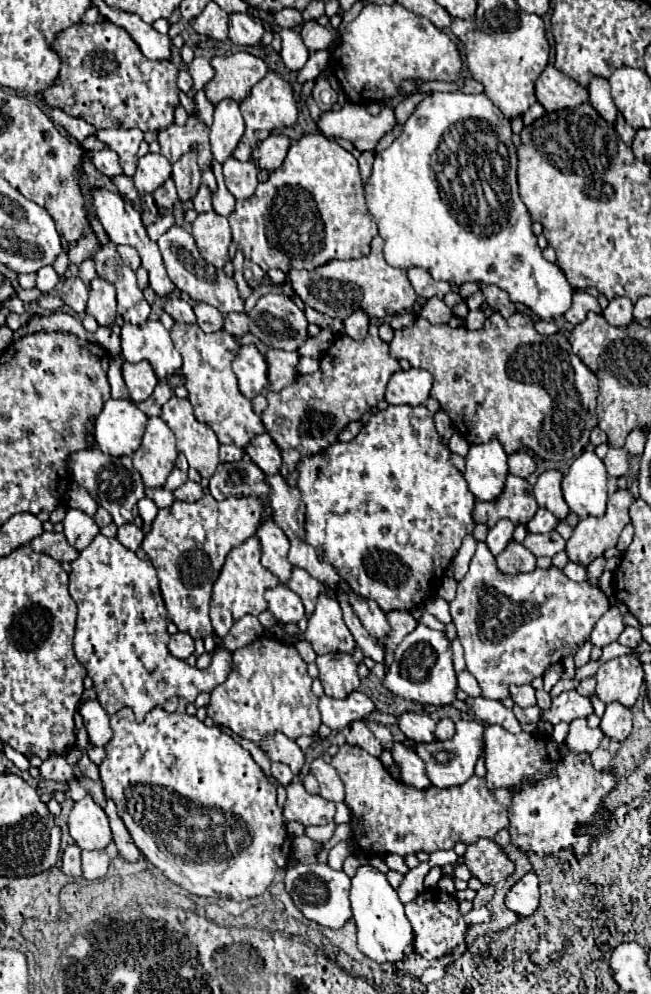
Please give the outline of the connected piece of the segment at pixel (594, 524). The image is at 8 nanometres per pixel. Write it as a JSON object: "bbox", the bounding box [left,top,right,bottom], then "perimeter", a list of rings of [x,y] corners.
{"bbox":[566,489,634,565],"perimeter":[[[618,489],[608,499],[608,509],[604,517],[586,517],[578,523],[572,537],[566,543],[566,553],[570,561],[590,565],[596,557],[616,545],[620,531],[630,523],[628,509],[634,503],[630,489]]]}

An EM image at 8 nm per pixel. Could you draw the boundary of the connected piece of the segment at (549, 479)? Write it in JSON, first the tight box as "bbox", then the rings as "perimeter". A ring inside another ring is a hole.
{"bbox":[534,469,568,519],"perimeter":[[[556,469],[544,471],[536,485],[534,485],[534,495],[540,507],[552,511],[556,517],[564,519],[568,515],[568,505],[562,497],[562,489],[560,489],[560,481],[562,481],[562,473]]]}

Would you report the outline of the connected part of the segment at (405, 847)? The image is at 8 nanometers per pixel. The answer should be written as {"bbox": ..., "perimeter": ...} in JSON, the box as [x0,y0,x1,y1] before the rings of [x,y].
{"bbox":[330,745,512,855],"perimeter":[[[342,745],[338,755],[332,757],[330,765],[338,771],[344,787],[346,787],[346,799],[344,803],[350,807],[352,811],[352,823],[356,831],[362,833],[364,837],[364,845],[370,853],[376,855],[386,855],[386,853],[396,853],[396,855],[408,855],[408,853],[434,853],[434,851],[442,851],[442,849],[452,849],[458,841],[462,843],[474,843],[480,837],[488,837],[494,839],[494,835],[508,827],[508,807],[512,801],[512,793],[508,789],[496,789],[494,795],[492,791],[486,789],[486,783],[482,777],[472,775],[466,783],[452,787],[452,789],[438,789],[438,787],[428,787],[428,789],[416,789],[416,787],[408,787],[406,783],[396,781],[380,763],[378,757],[368,755],[364,749],[360,747],[350,747],[350,745]]]}

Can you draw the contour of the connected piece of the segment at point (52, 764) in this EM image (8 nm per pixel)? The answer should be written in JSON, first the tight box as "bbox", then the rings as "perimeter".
{"bbox":[38,753,74,781],"perimeter":[[[52,753],[46,761],[42,761],[38,771],[44,779],[52,779],[52,781],[70,781],[70,779],[74,779],[74,771],[66,763],[64,755],[56,755],[56,753]]]}

